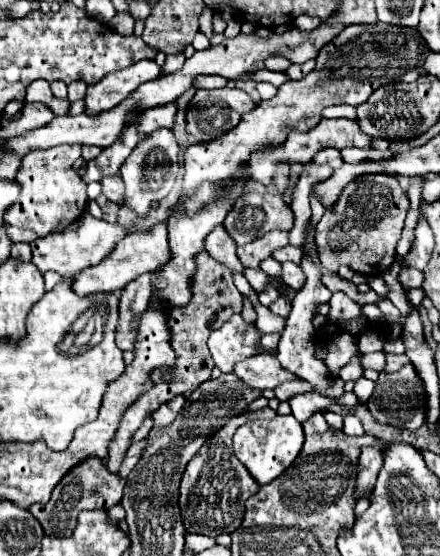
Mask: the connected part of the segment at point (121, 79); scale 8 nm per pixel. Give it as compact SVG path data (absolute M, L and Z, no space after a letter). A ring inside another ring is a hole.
M141 60L121 72L107 74L101 82L87 88L85 104L87 114L99 114L103 110L111 110L119 102L123 102L139 84L155 80L161 74L155 60Z

